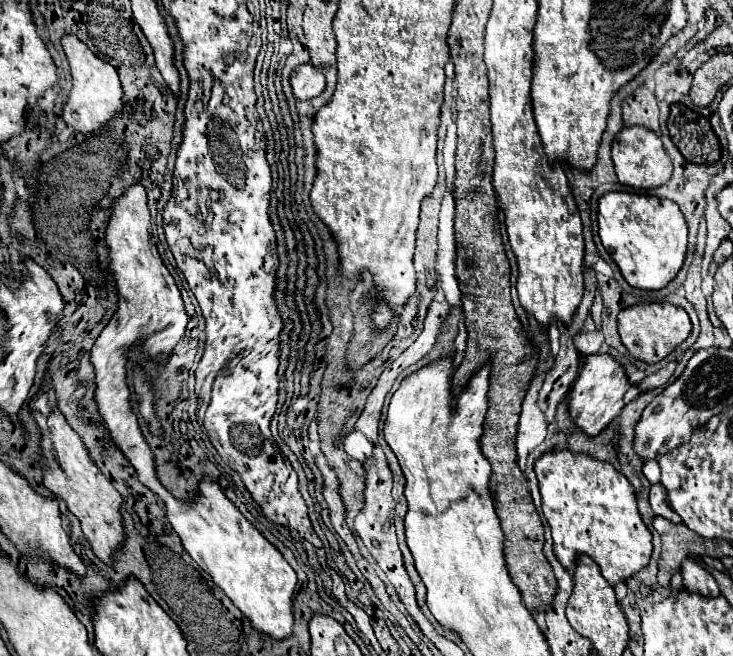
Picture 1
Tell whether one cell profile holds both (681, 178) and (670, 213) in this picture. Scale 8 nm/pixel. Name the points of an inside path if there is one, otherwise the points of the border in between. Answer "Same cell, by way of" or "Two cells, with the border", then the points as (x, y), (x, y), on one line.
Two cells, with the border (652, 195), (661, 198), (666, 198), (672, 200), (673, 202), (676, 202), (680, 206), (680, 211), (682, 211), (684, 217), (686, 218), (688, 229)

